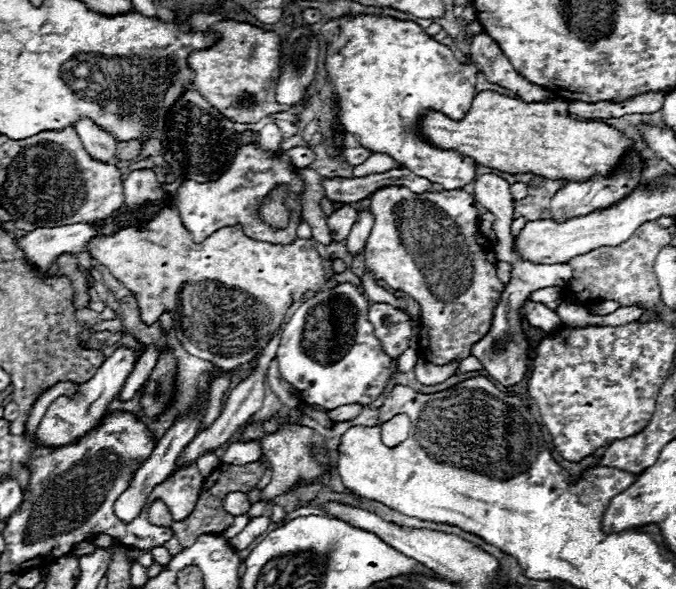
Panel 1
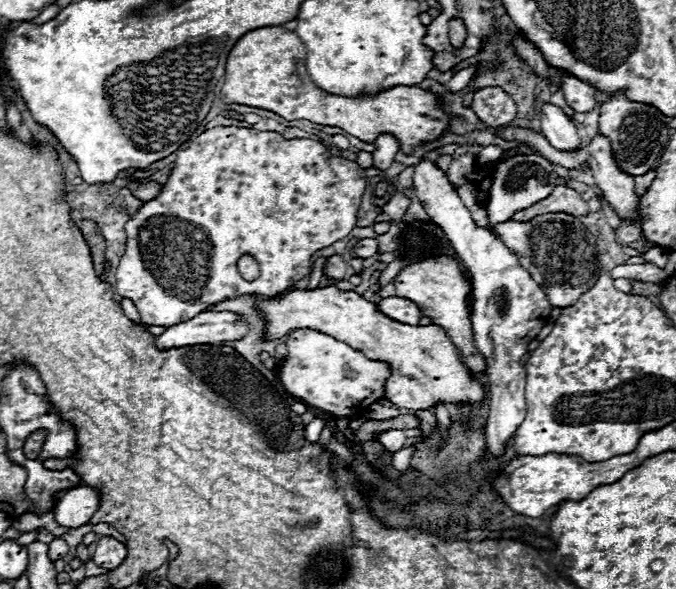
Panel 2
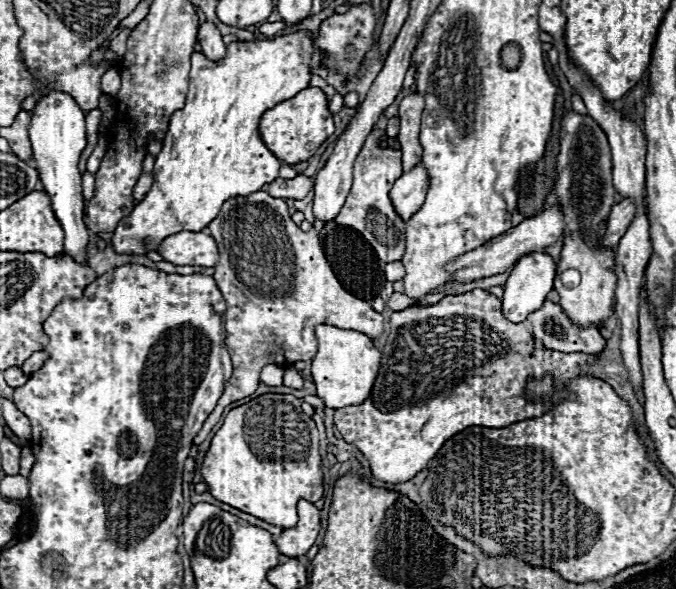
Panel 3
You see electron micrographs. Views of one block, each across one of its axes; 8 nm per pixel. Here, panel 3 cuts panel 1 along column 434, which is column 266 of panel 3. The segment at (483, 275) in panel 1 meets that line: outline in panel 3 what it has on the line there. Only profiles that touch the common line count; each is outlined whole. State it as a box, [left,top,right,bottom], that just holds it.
[194,190,384,444]

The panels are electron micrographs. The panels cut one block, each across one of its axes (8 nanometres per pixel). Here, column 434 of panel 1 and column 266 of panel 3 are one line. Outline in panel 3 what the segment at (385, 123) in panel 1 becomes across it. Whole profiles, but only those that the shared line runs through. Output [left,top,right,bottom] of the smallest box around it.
[112,32,322,254]

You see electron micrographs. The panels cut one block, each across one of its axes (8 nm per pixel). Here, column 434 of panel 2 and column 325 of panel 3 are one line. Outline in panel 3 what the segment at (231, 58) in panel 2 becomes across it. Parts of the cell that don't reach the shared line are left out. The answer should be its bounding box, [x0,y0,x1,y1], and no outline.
[258,86,334,164]

